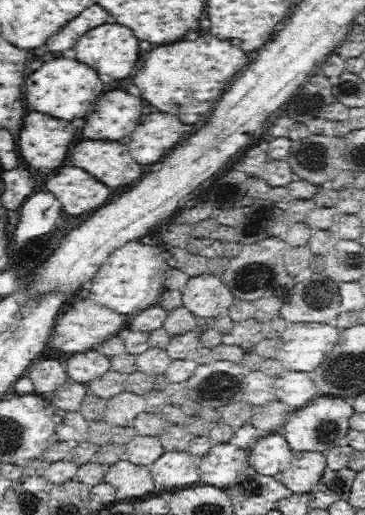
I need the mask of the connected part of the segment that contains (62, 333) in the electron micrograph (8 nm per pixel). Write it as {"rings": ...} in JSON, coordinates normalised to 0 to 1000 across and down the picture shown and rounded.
{"rings":[[[255,583],[205,586],[205,598],[173,614],[162,633],[140,645],[140,672],[178,685],[260,680],[337,639],[337,612],[293,602]]]}

